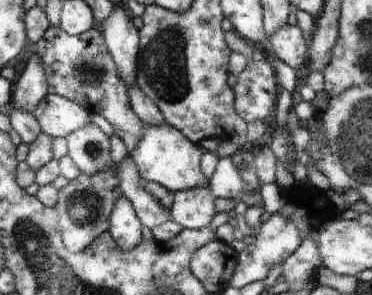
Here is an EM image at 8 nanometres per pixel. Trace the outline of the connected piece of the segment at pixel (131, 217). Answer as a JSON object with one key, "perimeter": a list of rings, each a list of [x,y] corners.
{"perimeter":[[[121,197],[116,202],[110,216],[110,224],[110,235],[123,250],[131,250],[143,240],[142,224],[128,198]]]}

